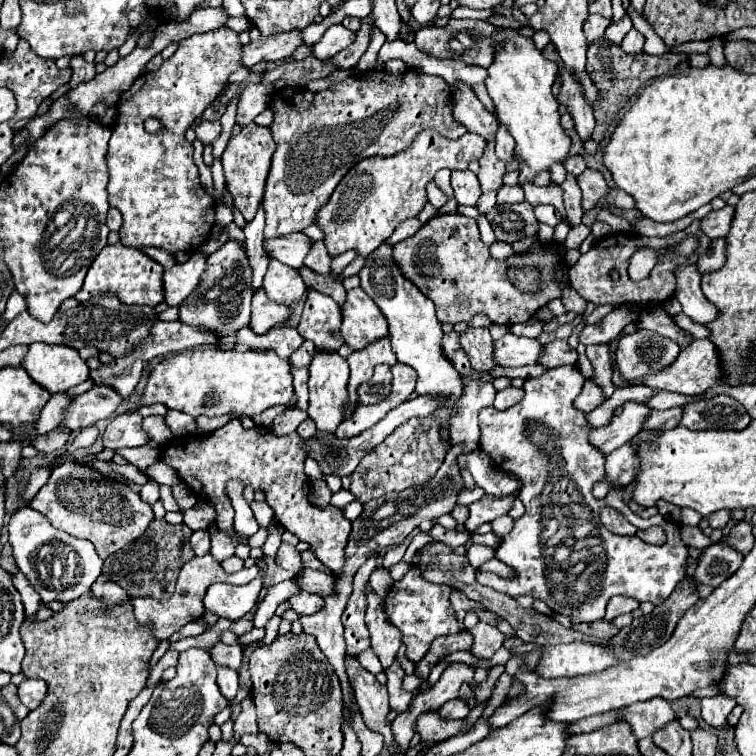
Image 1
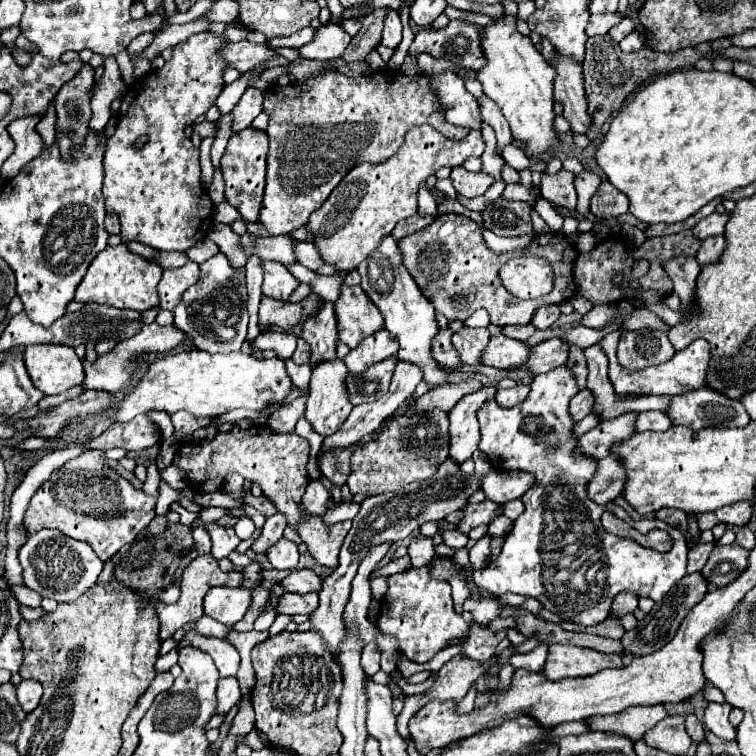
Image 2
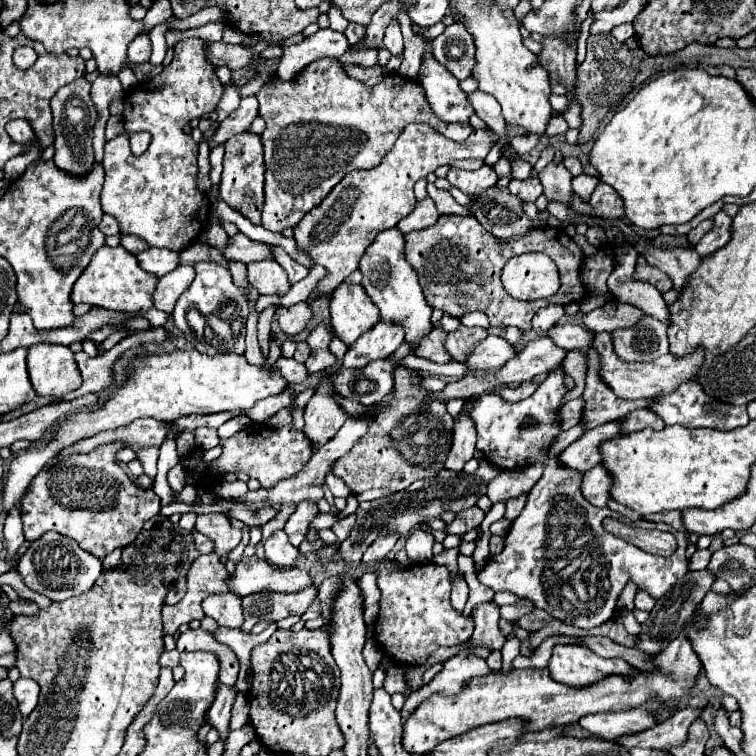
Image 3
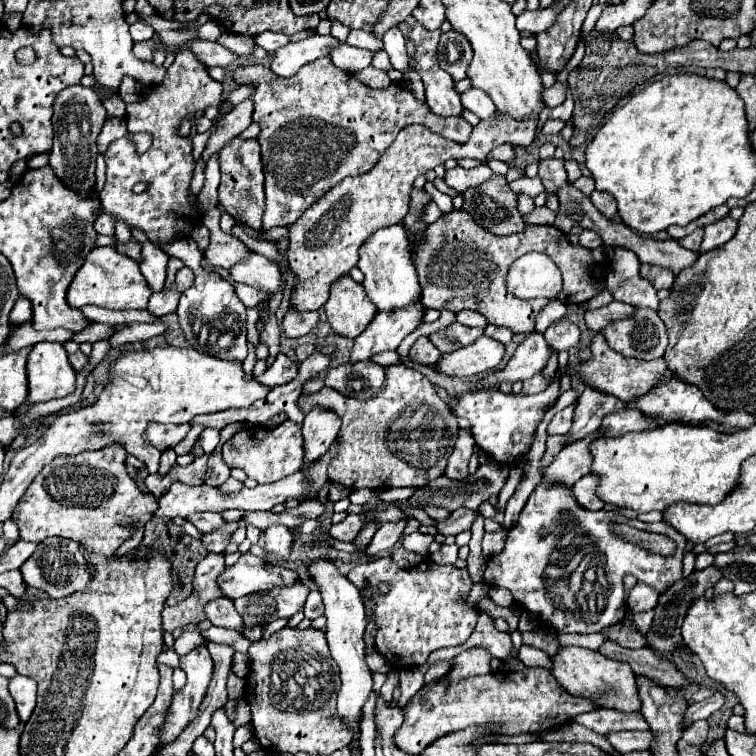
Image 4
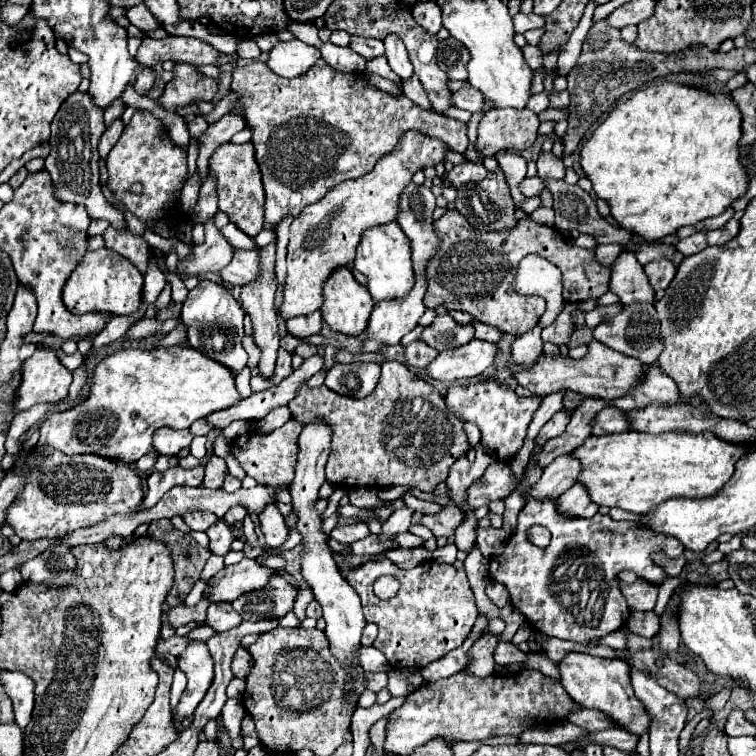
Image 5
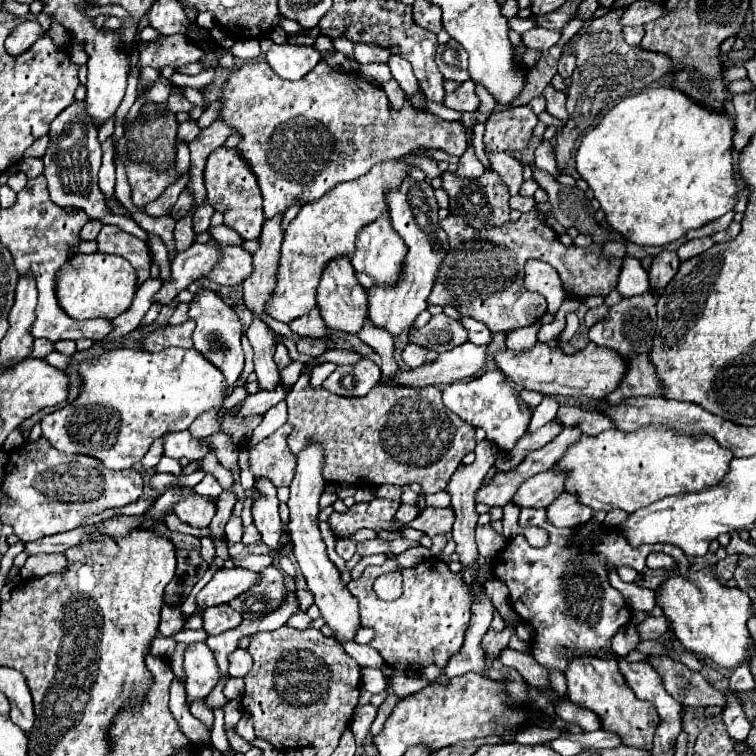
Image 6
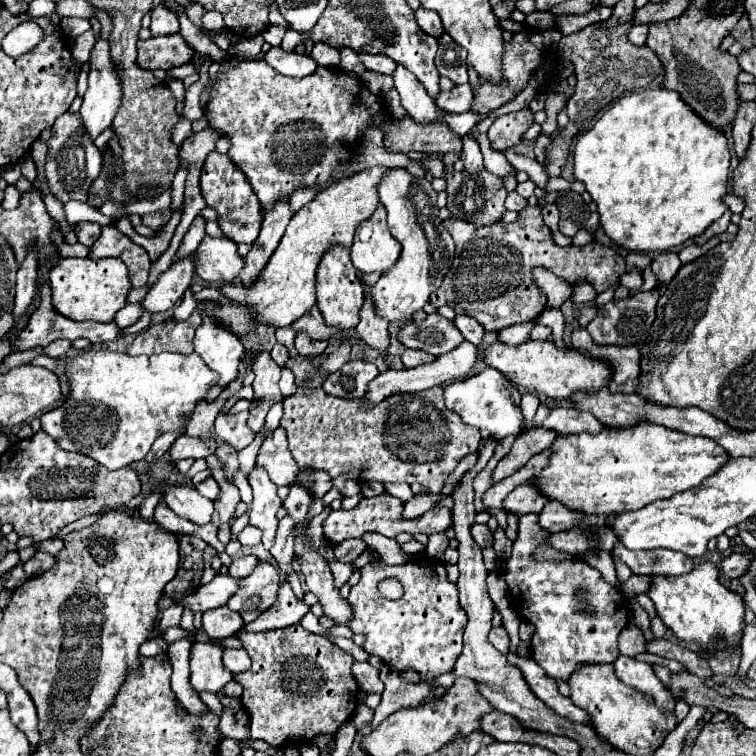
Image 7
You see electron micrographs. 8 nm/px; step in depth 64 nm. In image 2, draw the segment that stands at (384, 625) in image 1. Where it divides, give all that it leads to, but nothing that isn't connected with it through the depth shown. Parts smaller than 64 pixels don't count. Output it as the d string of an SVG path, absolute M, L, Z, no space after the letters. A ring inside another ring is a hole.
M376 630L374 642L380 646L380 652L382 652L382 670L390 674L392 670L396 670L396 662L398 662L396 638L384 638L384 634L380 634L380 632Z

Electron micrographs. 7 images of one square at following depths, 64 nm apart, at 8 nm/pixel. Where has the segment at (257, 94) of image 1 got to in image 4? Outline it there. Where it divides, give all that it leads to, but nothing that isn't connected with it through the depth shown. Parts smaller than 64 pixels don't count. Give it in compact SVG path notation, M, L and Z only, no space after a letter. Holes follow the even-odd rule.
M244 100L234 110L230 110L224 118L220 118L220 122L216 124L216 130L210 132L208 144L206 144L204 152L202 152L202 160L208 162L208 158L212 154L216 154L226 142L230 142L232 138L236 138L250 124L252 124L252 102Z

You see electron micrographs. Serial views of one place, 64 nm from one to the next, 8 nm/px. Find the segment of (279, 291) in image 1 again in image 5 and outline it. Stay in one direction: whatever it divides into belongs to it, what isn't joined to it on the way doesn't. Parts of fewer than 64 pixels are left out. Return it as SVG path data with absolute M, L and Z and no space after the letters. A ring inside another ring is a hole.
M236 250L228 266L220 270L220 278L232 286L244 286L256 278L256 250Z

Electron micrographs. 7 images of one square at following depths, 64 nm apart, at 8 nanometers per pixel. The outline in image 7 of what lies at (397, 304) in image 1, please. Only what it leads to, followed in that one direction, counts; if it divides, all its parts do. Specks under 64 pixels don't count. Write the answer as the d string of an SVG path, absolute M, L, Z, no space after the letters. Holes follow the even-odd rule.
M382 204L374 210L372 218L360 222L350 248L352 264L358 272L384 272L400 256L400 242L396 242L386 224L386 210Z

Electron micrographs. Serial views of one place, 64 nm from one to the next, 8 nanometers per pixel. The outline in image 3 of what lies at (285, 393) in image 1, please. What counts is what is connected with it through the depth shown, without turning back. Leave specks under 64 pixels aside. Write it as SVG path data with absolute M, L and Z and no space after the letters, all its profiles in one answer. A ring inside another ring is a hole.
M172 350L172 352L158 352L148 354L140 360L134 360L128 368L128 378L122 382L110 396L110 400L92 412L76 412L70 414L66 420L60 422L56 434L44 444L22 450L12 462L8 470L8 478L2 490L2 506L6 512L12 510L14 504L22 498L32 478L46 466L50 458L54 458L64 448L96 436L104 430L116 430L120 426L128 426L136 418L156 418L162 422L176 422L182 416L190 414L214 414L224 410L248 410L260 398L270 394L278 394L286 384L286 380L272 372L270 368L252 366L246 362L244 356L236 354L218 354L208 356L200 354L198 350Z

